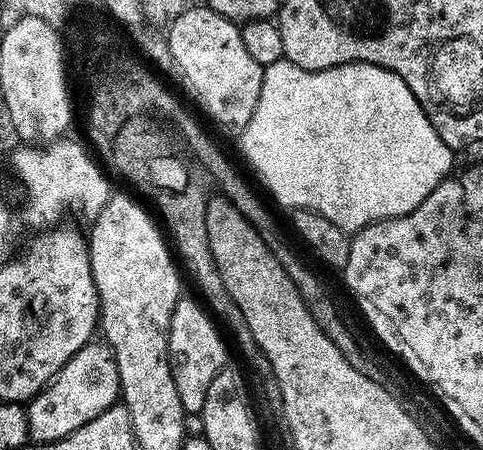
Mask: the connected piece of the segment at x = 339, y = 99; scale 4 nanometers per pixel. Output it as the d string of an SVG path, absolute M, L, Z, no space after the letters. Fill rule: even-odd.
M286 59L266 66L263 71L259 102L248 125L242 129L241 138L243 138L243 153L247 156L248 163L255 168L256 175L263 180L264 187L275 196L277 204L288 205L291 211L309 209L312 213L319 213L344 231L358 231L373 224L374 221L383 221L387 217L400 217L413 211L438 187L439 182L452 172L453 151L443 142L441 135L437 135L433 123L425 115L421 103L415 98L405 79L401 79L401 75L393 71L364 61L352 65L338 65L321 71L302 69Z

